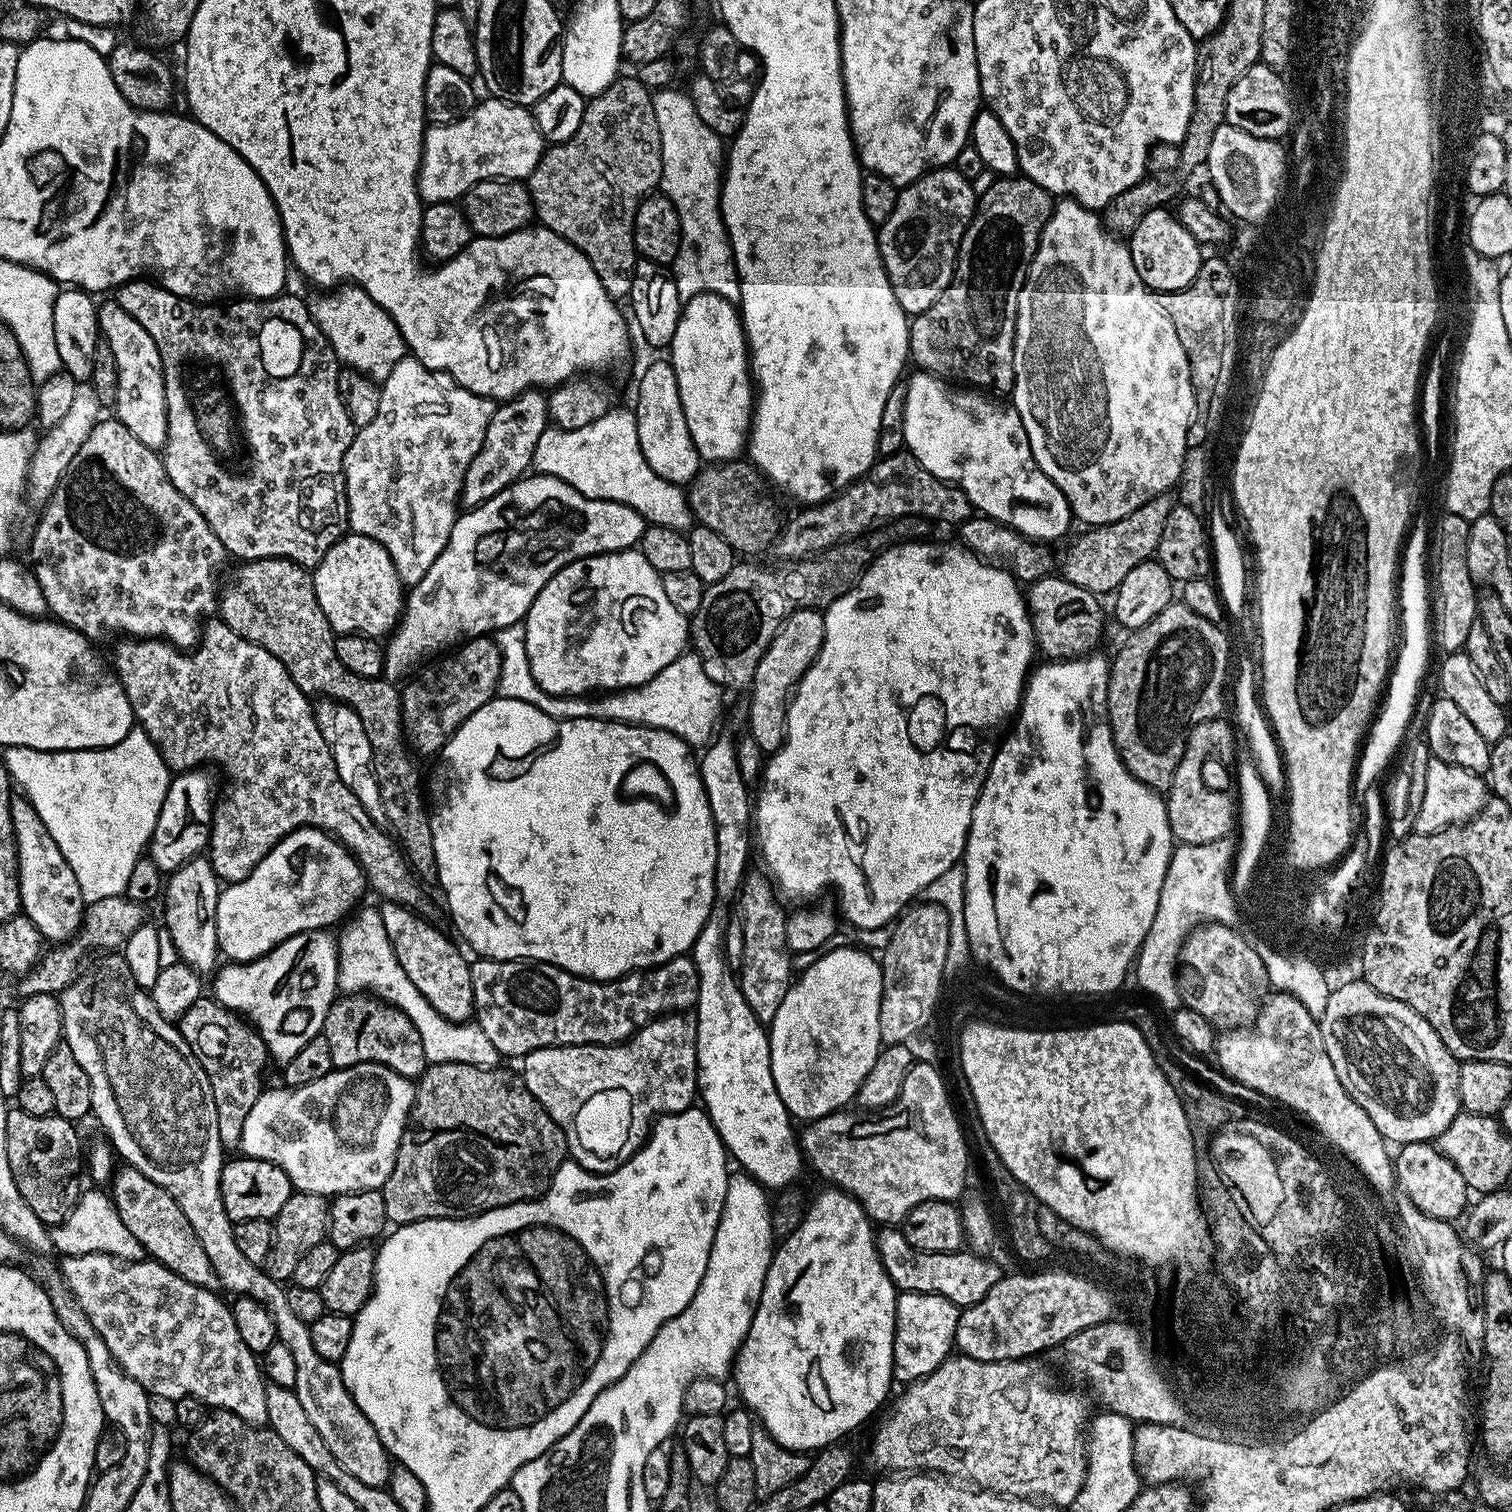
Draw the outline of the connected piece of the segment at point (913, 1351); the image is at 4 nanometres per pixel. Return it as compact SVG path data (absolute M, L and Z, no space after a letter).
M900 1292L896 1297L896 1329L894 1330L894 1350L892 1351L893 1381L915 1382L929 1376L938 1365L953 1355L956 1343L956 1327L961 1309L954 1302L933 1292Z

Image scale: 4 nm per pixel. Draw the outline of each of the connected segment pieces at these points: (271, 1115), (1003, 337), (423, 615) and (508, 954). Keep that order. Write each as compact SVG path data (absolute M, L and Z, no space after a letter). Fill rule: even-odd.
M355 1064L353 1068L337 1068L328 1072L322 1078L310 1082L301 1088L289 1088L279 1086L261 1091L258 1102L254 1102L254 1110L246 1114L246 1126L242 1128L242 1138L240 1139L239 1151L245 1157L254 1160L270 1160L276 1164L290 1178L293 1189L297 1192L313 1192L325 1198L335 1198L342 1192L367 1192L369 1190L383 1189L388 1180L392 1168L396 1164L396 1155L400 1149L400 1141L404 1138L404 1133L410 1124L412 1106L416 1103L416 1084L411 1079L394 1070L390 1070L381 1064ZM340 1144L348 1147L348 1156L340 1156Z
M1027 178L1016 179L993 179L996 181L985 192L979 193L976 213L972 215L972 221L968 223L968 229L960 240L960 253L956 255L956 271L952 273L952 281L925 312L915 313L911 317L908 330L910 360L913 365L916 363L915 367L919 371L931 372L933 376L947 378L952 382L979 386L984 390L997 388L1004 394L1011 393L1016 383L1014 338L1018 294L1028 278L1032 256L1054 207L1052 193L1038 186L1038 182Z
M539 474L525 475L515 480L509 488L503 488L494 498L464 511L457 515L442 554L434 558L434 566L430 566L430 570L426 570L424 577L411 585L407 593L403 613L386 640L385 677L397 678L419 660L434 655L439 648L451 649L465 638L484 638L499 632L501 628L521 623L528 615L534 598L538 598L542 586L546 586L546 582L550 582L558 570L587 556L635 549L646 527L645 519L630 505L618 501L591 500L558 477Z
M500 696L486 706L474 710L459 728L448 737L448 743L442 749L442 756L448 759L448 789L444 797L436 804L436 812L431 813L432 833L434 834L434 854L436 855L436 876L440 880L440 888L444 891L444 900L448 903L448 912L452 915L452 924L468 939L470 947L481 957L490 960L526 960L539 962L544 966L561 968L573 972L575 976L583 976L597 982L616 982L619 976L632 972L635 968L651 970L659 965L673 960L675 956L683 956L691 949L698 938L706 918L710 914L712 904L716 901L716 887L714 886L714 870L716 869L716 831L710 814L710 806L706 798L706 790L700 781L700 769L697 761L692 760L693 749L684 740L679 740L673 732L663 732L661 728L645 728L643 724L621 724L619 720L596 720L587 716L581 720L556 720L550 714L530 706L530 702L522 702L514 698Z

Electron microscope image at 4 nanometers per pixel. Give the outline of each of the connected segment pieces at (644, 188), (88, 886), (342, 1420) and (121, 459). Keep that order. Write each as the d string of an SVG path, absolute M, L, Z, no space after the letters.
M621 75L602 94L585 103L582 126L566 142L545 147L536 169L528 175L534 216L543 227L566 238L594 266L602 286L613 298L627 297L632 290L632 275L638 263L634 222L641 200L659 185L662 174L660 131L652 105L652 92L640 80Z
M139 726L133 727L132 731L126 734L126 738L122 738L122 742L109 748L84 748L81 752L43 752L37 748L5 747L3 752L2 762L8 768L13 785L30 801L34 810L38 810L38 818L42 818L42 822L46 822L46 830L50 830L50 838L54 838L54 842L58 842L58 850L62 850L66 862L70 862L70 870L74 870L74 878L78 878L78 886L84 897L96 900L121 895L130 882L130 870L134 870L136 861L145 855L148 840L152 837L154 830L154 822L162 810L162 802L166 798L170 783L168 763L162 758L162 754L156 749L156 744L147 736L144 729Z
M142 1000L148 1004L148 1172L146 1178L150 1182L158 1182L174 1202L186 1214L186 1222L194 1226L194 1234L198 1234L198 1242L202 1242L202 1250L206 1250L206 1258L210 1258L212 1270L216 1279L225 1284L232 1292L240 1292L241 1297L249 1300L258 1300L272 1314L272 1321L276 1324L276 1335L279 1343L284 1344L294 1354L296 1367L296 1387L294 1389L298 1402L302 1402L302 1410L306 1410L310 1422L314 1422L314 1430L322 1434L322 1442L330 1446L330 1454L338 1458L338 1462L354 1478L366 1482L366 1486L382 1488L387 1485L388 1475L392 1473L393 1463L390 1461L387 1448L378 1438L370 1418L362 1414L362 1410L348 1393L348 1387L339 1367L333 1361L324 1360L318 1350L314 1350L311 1327L303 1324L288 1305L288 1293L277 1281L269 1278L263 1267L257 1266L246 1259L246 1254L238 1250L234 1221L226 1214L226 1206L222 1202L220 1189L220 1171L226 1163L226 1149L218 1138L218 1110L214 1106L214 1094L210 1086L210 1078L206 1070L192 1053L192 1047L185 1042L179 1027L168 1020L160 1011L153 1000Z
M115 418L101 419L90 430L90 438L82 442L82 450L74 454L74 462L64 472L64 477L52 491L52 497L43 505L40 521L36 524L36 533L32 536L32 561L31 567L36 573L38 582L42 586L42 594L48 603L48 612L59 623L68 624L78 630L93 642L99 642L107 632L124 632L128 638L151 638L163 640L179 650L195 649L202 631L202 621L211 617L218 608L218 580L216 575L224 564L226 553L224 543L210 530L206 518L192 505L186 497L170 482L164 469L161 453L155 448L142 446L121 420Z

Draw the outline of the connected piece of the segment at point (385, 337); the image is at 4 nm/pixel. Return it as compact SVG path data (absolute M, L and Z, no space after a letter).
M348 287L352 288L340 288L329 296L316 296L310 300L312 318L336 351L337 361L344 363L345 360L349 369L369 378L388 376L392 367L405 359L406 345L402 334L388 311L366 295L363 288Z

